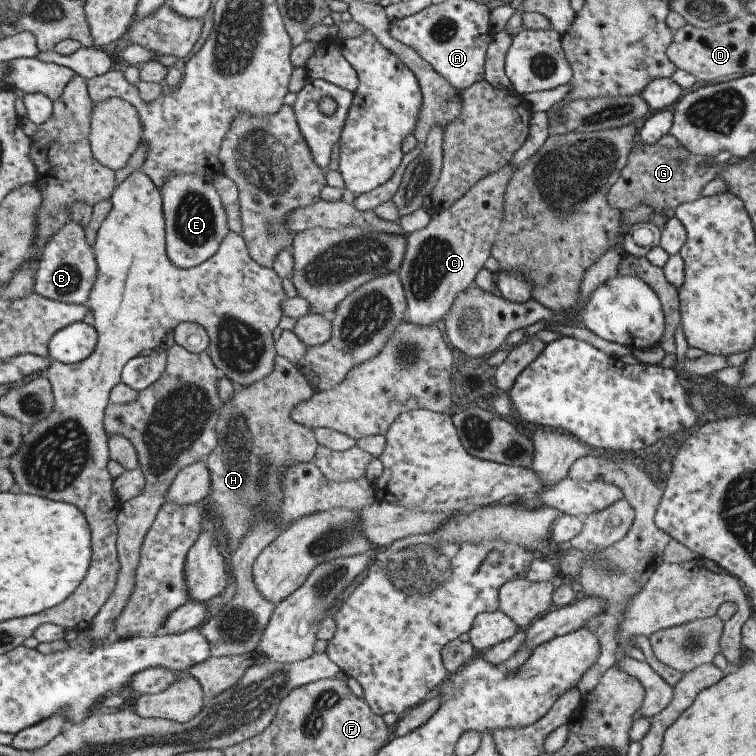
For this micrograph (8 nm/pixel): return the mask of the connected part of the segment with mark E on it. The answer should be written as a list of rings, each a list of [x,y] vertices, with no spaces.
[[[173,174],[165,178],[158,189],[164,219],[165,254],[177,268],[190,268],[211,258],[229,232],[227,214],[213,181],[212,177],[201,174]]]

